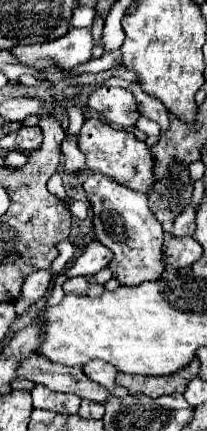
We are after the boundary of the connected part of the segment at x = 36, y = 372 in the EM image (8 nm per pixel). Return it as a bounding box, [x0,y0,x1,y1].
[17,355,107,403]

